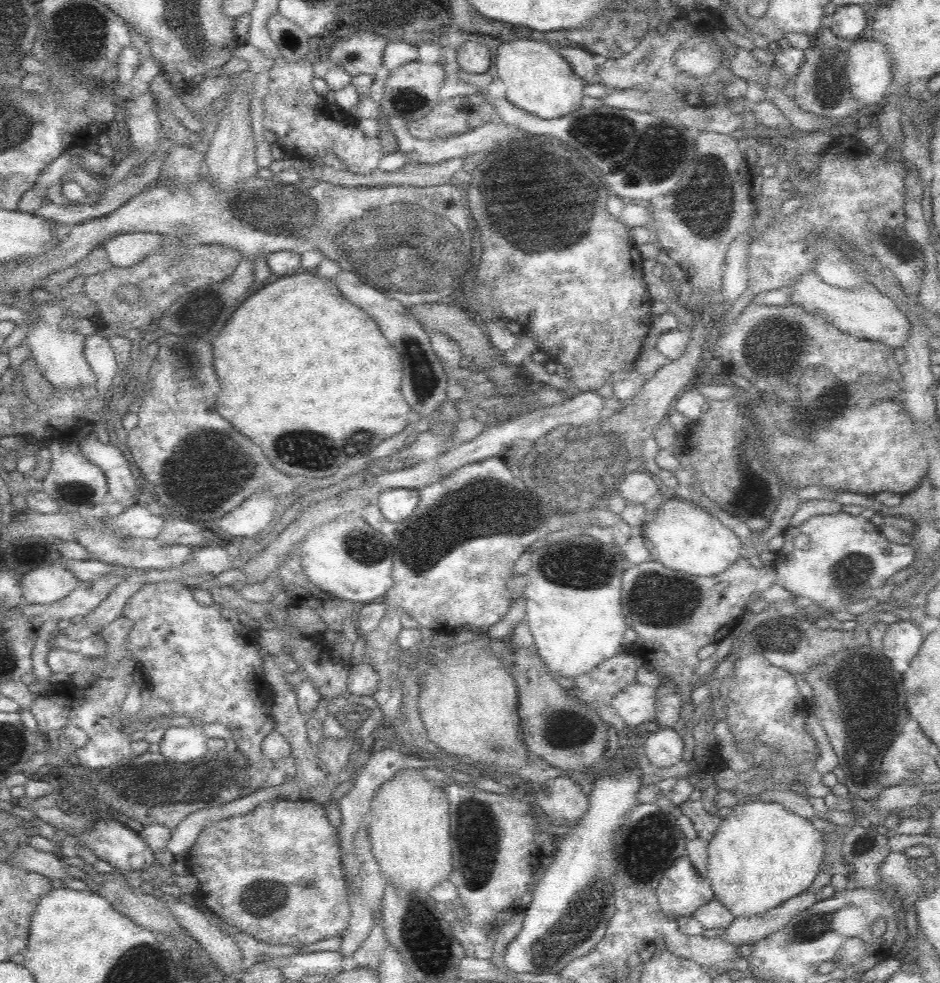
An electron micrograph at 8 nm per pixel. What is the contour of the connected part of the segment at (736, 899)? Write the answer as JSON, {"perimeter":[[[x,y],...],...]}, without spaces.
{"perimeter":[[[738,802],[707,848],[707,874],[715,899],[735,918],[769,912],[804,892],[822,862],[823,835],[810,820],[778,802]]]}

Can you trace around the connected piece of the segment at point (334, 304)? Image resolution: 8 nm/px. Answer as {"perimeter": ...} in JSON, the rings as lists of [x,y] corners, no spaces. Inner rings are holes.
{"perimeter":[[[301,270],[293,275],[272,278],[272,282],[268,280],[268,284],[264,288],[250,290],[250,294],[246,296],[250,296],[250,298],[234,310],[234,314],[230,316],[226,326],[214,338],[214,366],[216,366],[218,378],[220,378],[220,386],[222,386],[216,406],[224,420],[228,420],[236,430],[250,436],[256,444],[262,446],[262,452],[266,454],[268,462],[274,468],[278,468],[280,472],[284,472],[288,476],[302,474],[300,478],[316,479],[333,476],[336,470],[339,470],[348,461],[348,458],[352,458],[360,452],[367,455],[370,450],[387,438],[398,434],[409,423],[413,413],[411,406],[401,393],[400,378],[402,378],[403,368],[401,356],[382,334],[378,323],[374,322],[374,319],[371,319],[356,304],[348,302],[332,279]]]}

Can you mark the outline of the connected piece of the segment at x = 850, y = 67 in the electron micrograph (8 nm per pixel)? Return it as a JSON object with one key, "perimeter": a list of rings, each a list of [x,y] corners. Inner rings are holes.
{"perimeter":[[[878,39],[854,42],[846,64],[850,91],[866,109],[879,107],[893,80],[892,58]]]}

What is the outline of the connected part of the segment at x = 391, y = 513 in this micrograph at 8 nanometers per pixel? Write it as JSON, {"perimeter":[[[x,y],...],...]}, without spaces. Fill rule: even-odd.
{"perimeter":[[[391,488],[379,494],[378,506],[386,520],[400,524],[414,512],[419,496],[419,489]]]}

